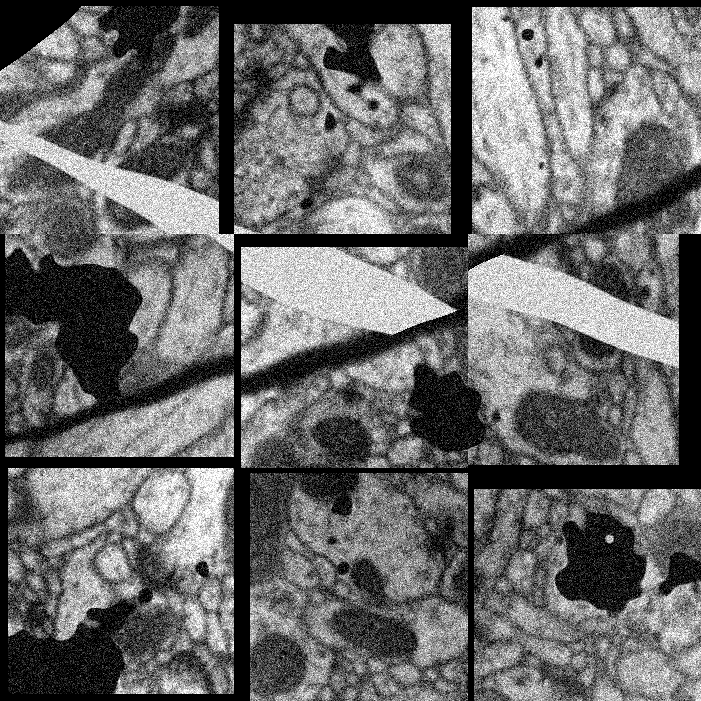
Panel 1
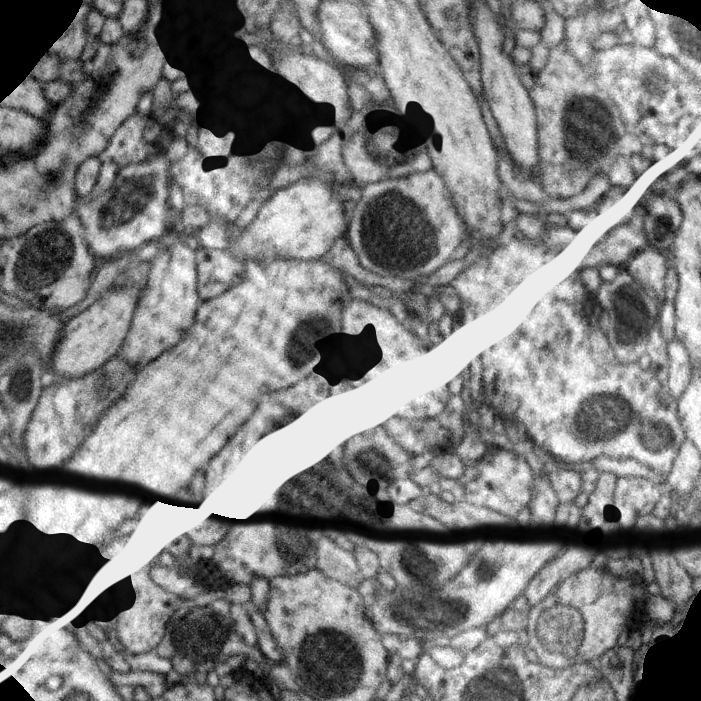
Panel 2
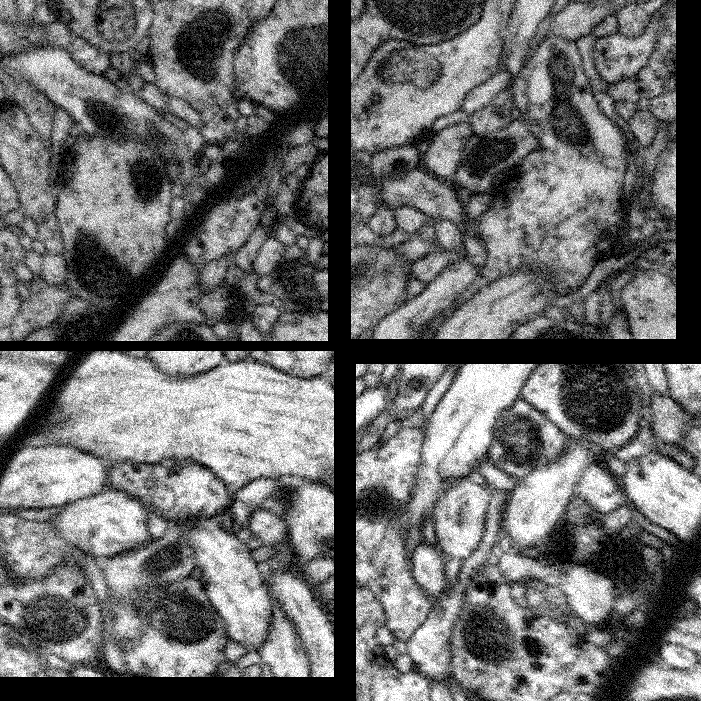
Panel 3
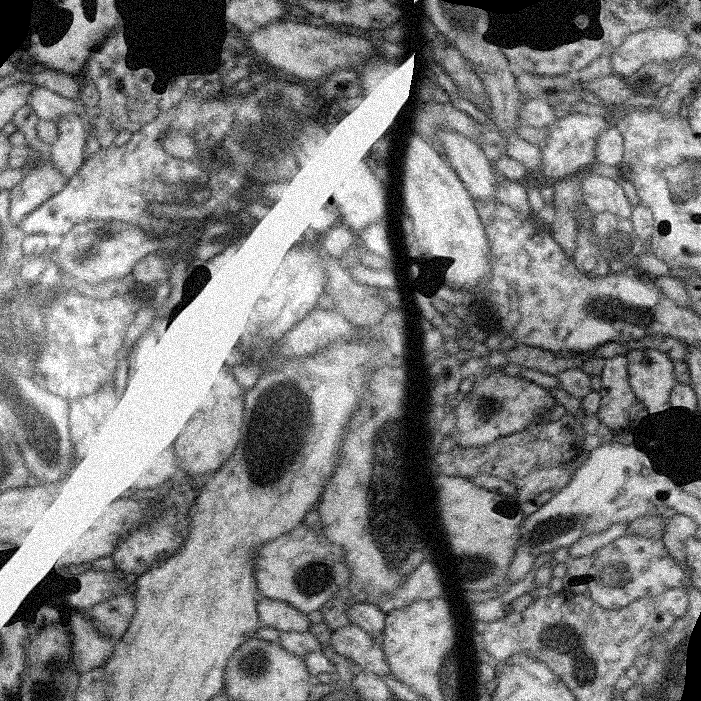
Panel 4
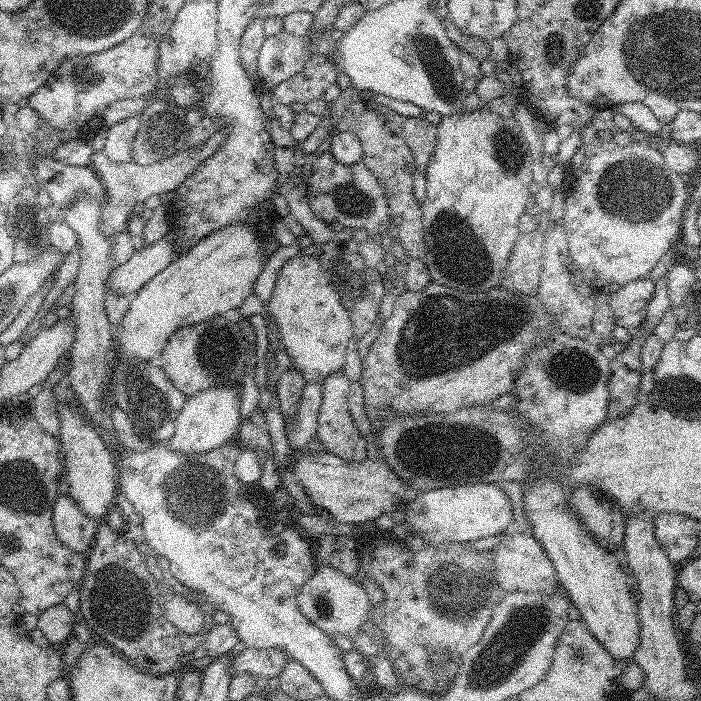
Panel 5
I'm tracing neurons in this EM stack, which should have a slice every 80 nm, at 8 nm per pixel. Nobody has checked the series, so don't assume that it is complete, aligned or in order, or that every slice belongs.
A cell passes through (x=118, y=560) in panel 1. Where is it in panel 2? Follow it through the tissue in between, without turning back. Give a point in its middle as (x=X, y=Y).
(x=185, y=588)

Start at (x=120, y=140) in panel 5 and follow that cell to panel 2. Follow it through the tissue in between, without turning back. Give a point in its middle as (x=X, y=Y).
(x=648, y=270)

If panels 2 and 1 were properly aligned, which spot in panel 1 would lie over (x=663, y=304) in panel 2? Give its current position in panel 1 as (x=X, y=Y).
(x=641, y=291)

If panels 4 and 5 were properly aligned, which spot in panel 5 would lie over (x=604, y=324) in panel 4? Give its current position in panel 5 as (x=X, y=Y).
(x=246, y=114)

